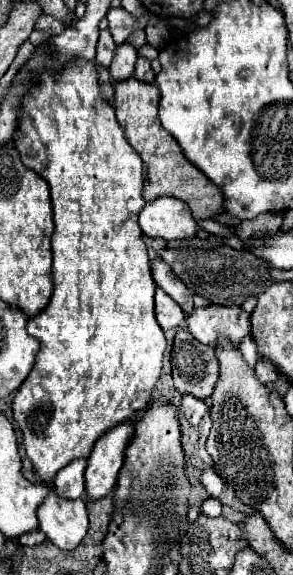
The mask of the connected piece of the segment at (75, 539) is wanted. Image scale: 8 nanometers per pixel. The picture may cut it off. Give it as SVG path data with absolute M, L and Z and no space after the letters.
M54 491L46 497L38 509L40 531L64 551L72 551L80 545L88 531L88 513L82 499L68 501L58 497Z

